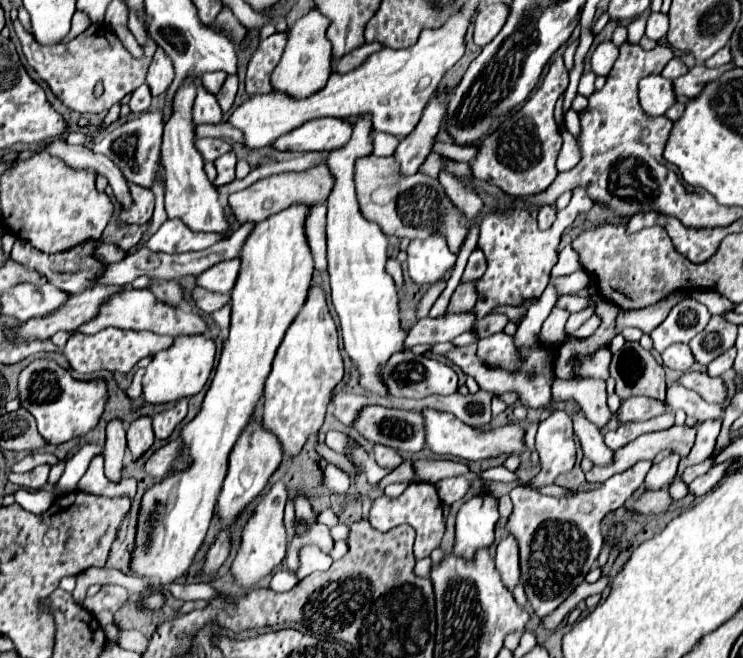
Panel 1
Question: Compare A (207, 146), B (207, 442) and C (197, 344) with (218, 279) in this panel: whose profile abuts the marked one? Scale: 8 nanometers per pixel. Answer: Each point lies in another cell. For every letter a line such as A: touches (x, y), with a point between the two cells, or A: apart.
A: apart
B: touches (237, 274)
C: apart

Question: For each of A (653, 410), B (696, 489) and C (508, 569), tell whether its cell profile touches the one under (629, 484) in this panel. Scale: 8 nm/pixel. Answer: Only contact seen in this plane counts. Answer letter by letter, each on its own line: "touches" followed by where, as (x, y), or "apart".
A: apart
B: apart
C: touches (518, 553)

